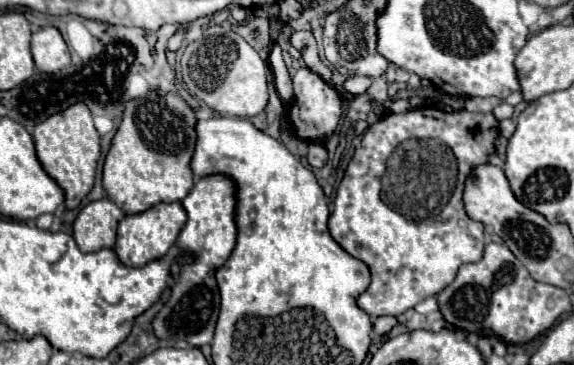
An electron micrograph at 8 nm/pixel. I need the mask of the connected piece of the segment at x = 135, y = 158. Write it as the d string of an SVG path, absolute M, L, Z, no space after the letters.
M151 90L147 98L127 102L123 118L111 140L111 148L103 164L103 188L125 214L143 212L159 202L179 202L189 194L189 190L193 188L191 154L195 154L195 138L197 138L195 126L197 126L195 110L175 92Z

